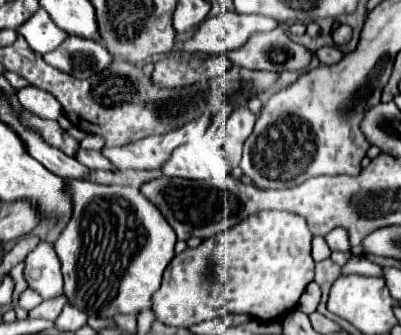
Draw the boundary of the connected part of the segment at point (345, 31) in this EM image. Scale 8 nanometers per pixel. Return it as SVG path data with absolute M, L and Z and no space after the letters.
M342 24L342 26L338 26L336 30L332 30L332 40L334 40L336 46L350 42L350 38L352 38L352 28L350 28L350 26L344 26L344 24Z

